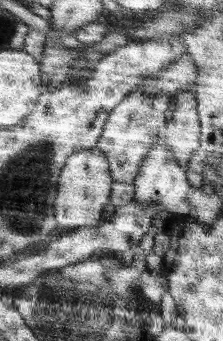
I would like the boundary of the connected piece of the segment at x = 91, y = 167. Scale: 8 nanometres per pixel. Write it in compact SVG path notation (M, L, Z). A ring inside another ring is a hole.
M99 146L93 147L93 149L83 149L83 151L79 151L70 157L66 167L63 168L58 200L55 202L59 230L65 229L65 231L73 232L73 230L79 230L80 228L91 228L105 223L105 219L108 216L105 209L107 209L107 205L112 203L114 186L116 185L112 173L111 163Z

